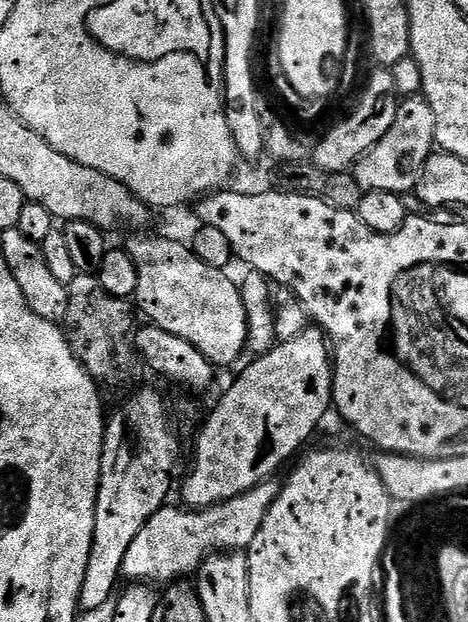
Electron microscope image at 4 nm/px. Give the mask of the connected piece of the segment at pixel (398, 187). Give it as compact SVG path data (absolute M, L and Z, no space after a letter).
M424 95L404 97L398 103L397 117L391 122L391 130L379 138L379 142L353 165L351 171L365 192L387 190L398 194L412 193L417 181L422 179L425 164L435 151L435 110L425 101Z

